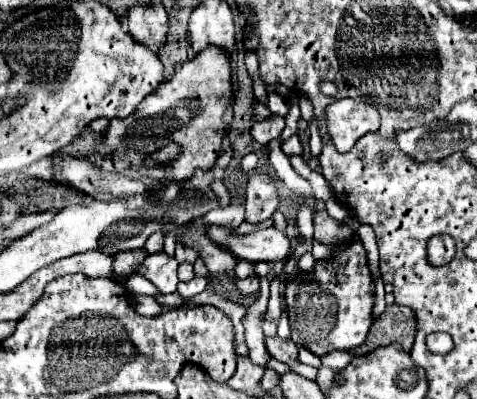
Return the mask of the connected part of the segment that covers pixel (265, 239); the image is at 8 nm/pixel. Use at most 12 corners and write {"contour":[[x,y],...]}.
{"contour":[[210,225],[206,237],[244,261],[282,261],[290,253],[284,231],[274,227],[238,235]]}

